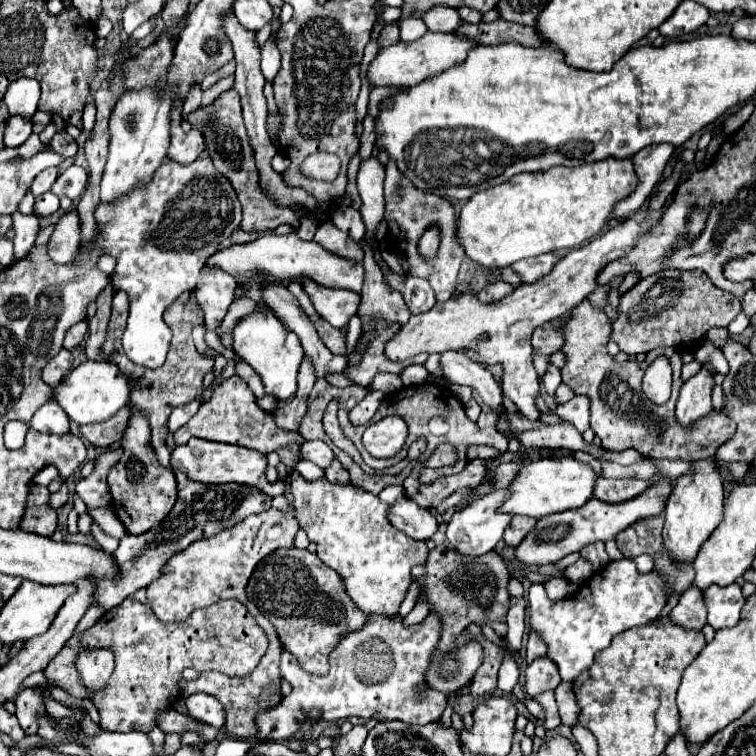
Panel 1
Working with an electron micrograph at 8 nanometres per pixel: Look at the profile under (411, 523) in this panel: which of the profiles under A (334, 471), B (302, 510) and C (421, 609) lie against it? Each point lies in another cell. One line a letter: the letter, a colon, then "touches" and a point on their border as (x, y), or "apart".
A: apart
B: touches (398, 529)
C: apart

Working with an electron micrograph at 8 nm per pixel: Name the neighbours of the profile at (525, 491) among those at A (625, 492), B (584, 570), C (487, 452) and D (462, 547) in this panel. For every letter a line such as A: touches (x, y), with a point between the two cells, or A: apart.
A: touches (593, 486)
B: apart
C: apart
D: touches (500, 503)

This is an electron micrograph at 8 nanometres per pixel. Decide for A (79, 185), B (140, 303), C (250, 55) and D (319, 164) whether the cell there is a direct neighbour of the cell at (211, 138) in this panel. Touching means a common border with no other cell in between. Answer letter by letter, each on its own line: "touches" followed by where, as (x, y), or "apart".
A: apart
B: touches (229, 183)
C: touches (247, 134)
D: apart

